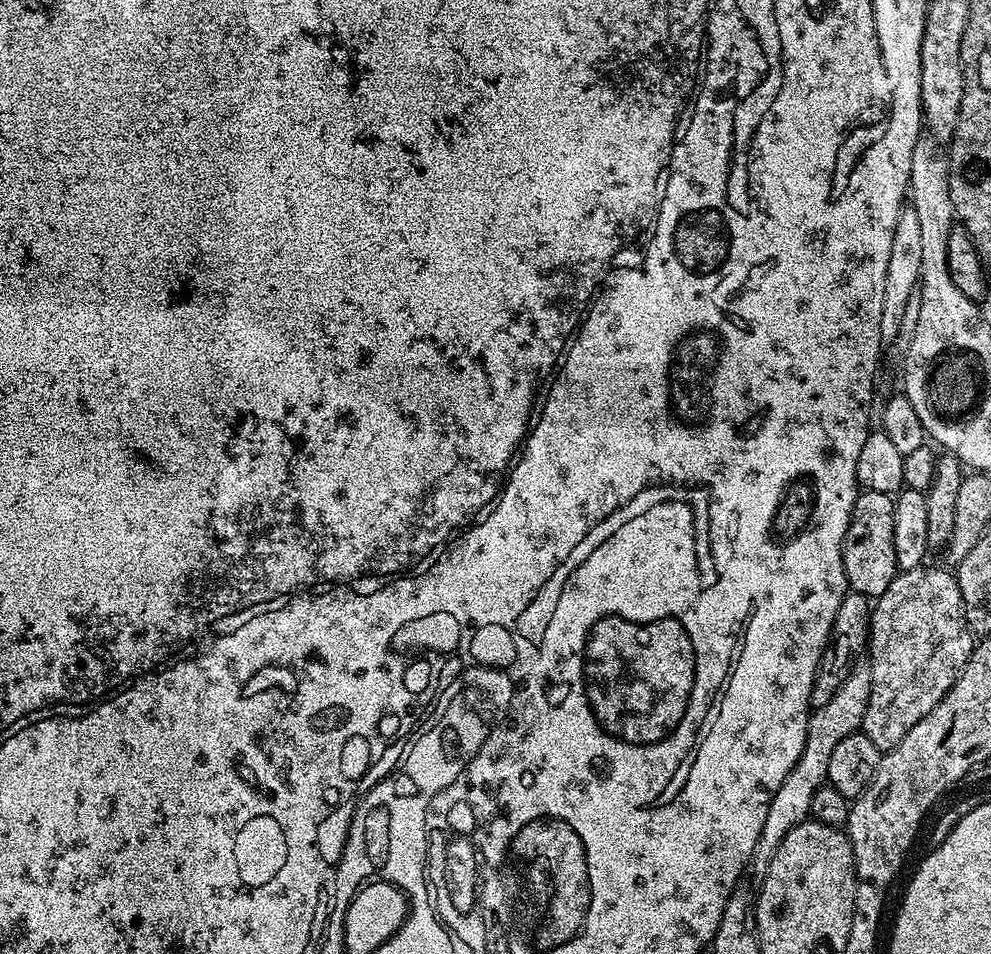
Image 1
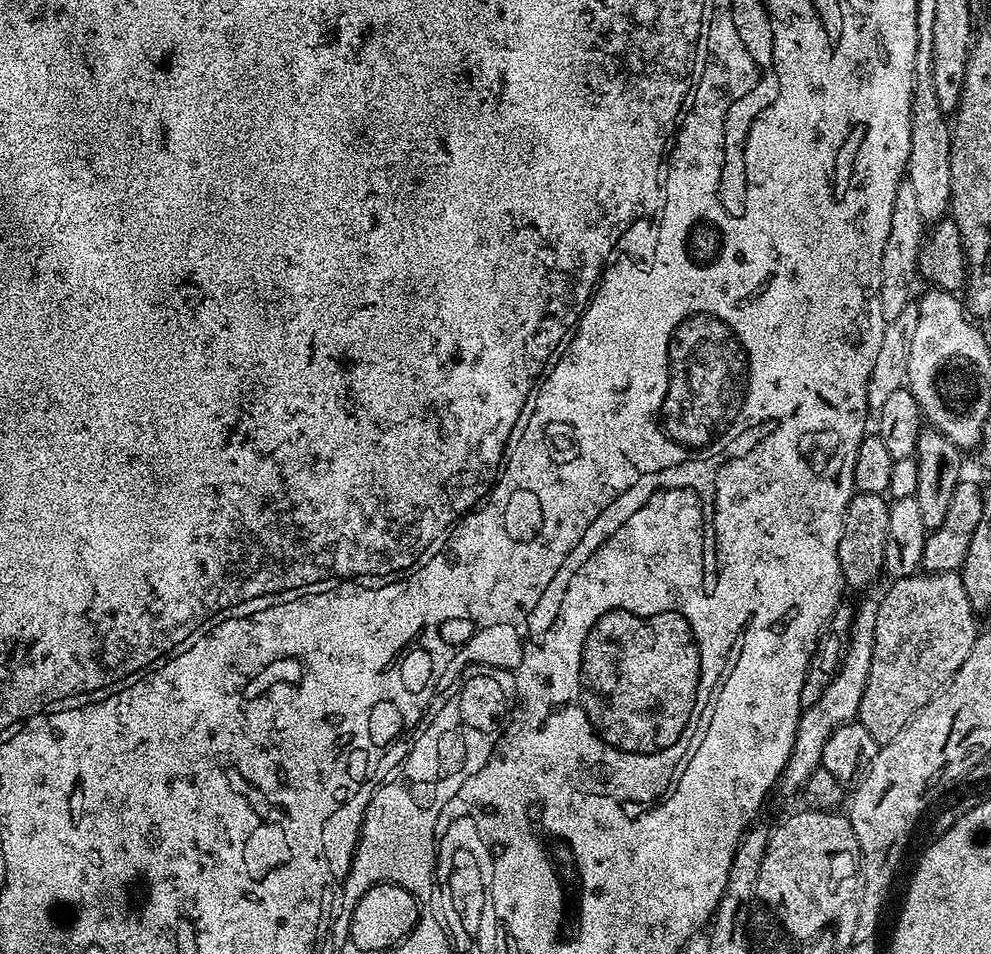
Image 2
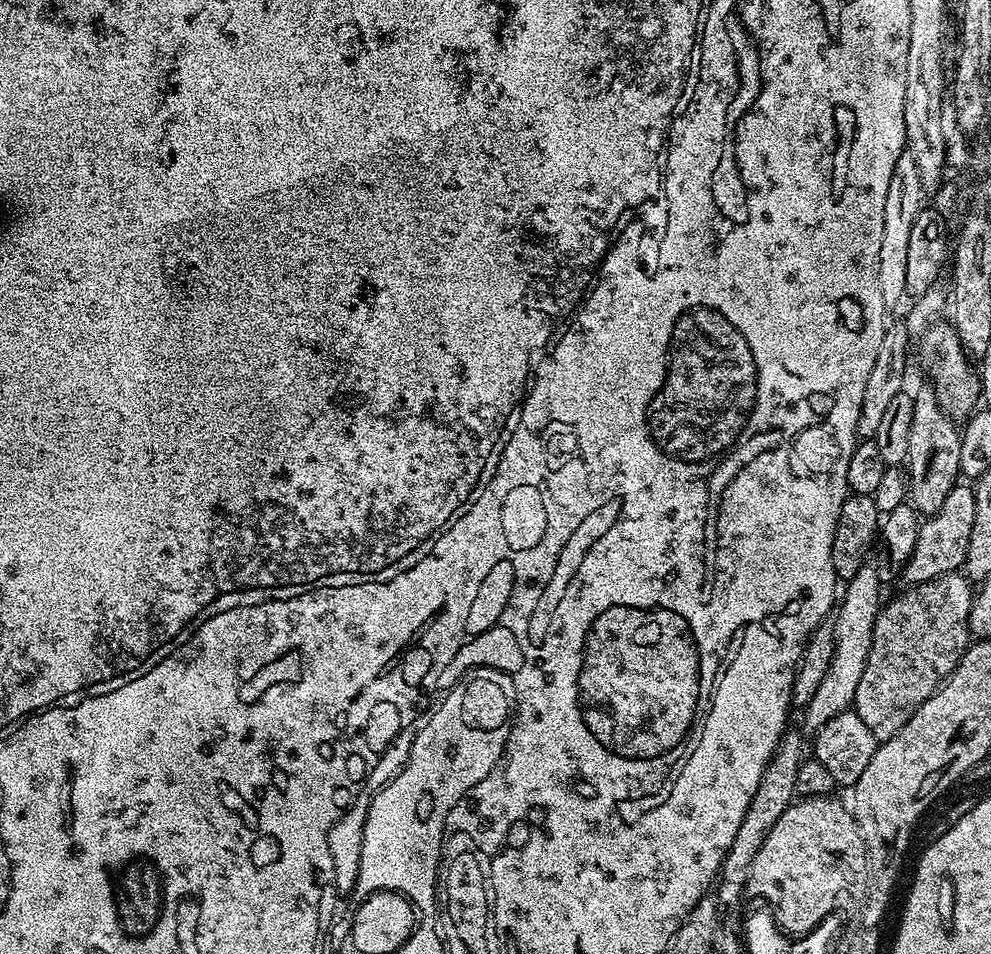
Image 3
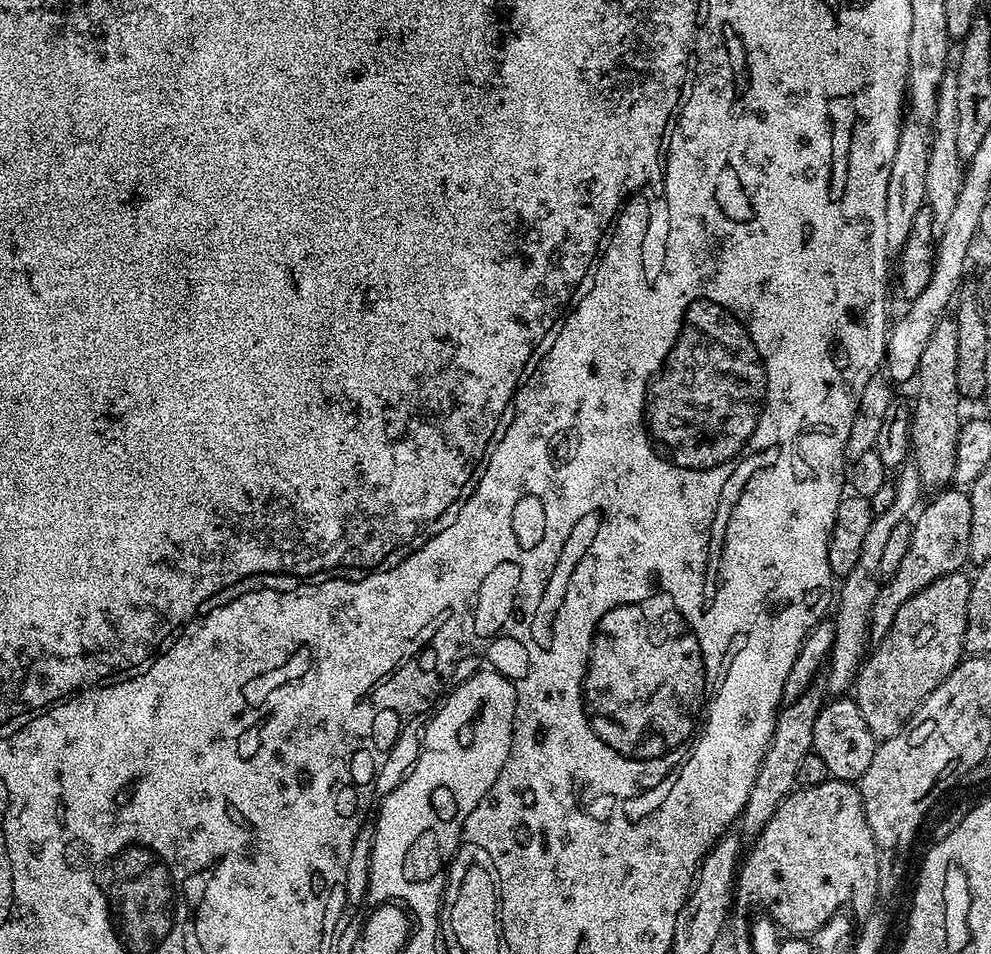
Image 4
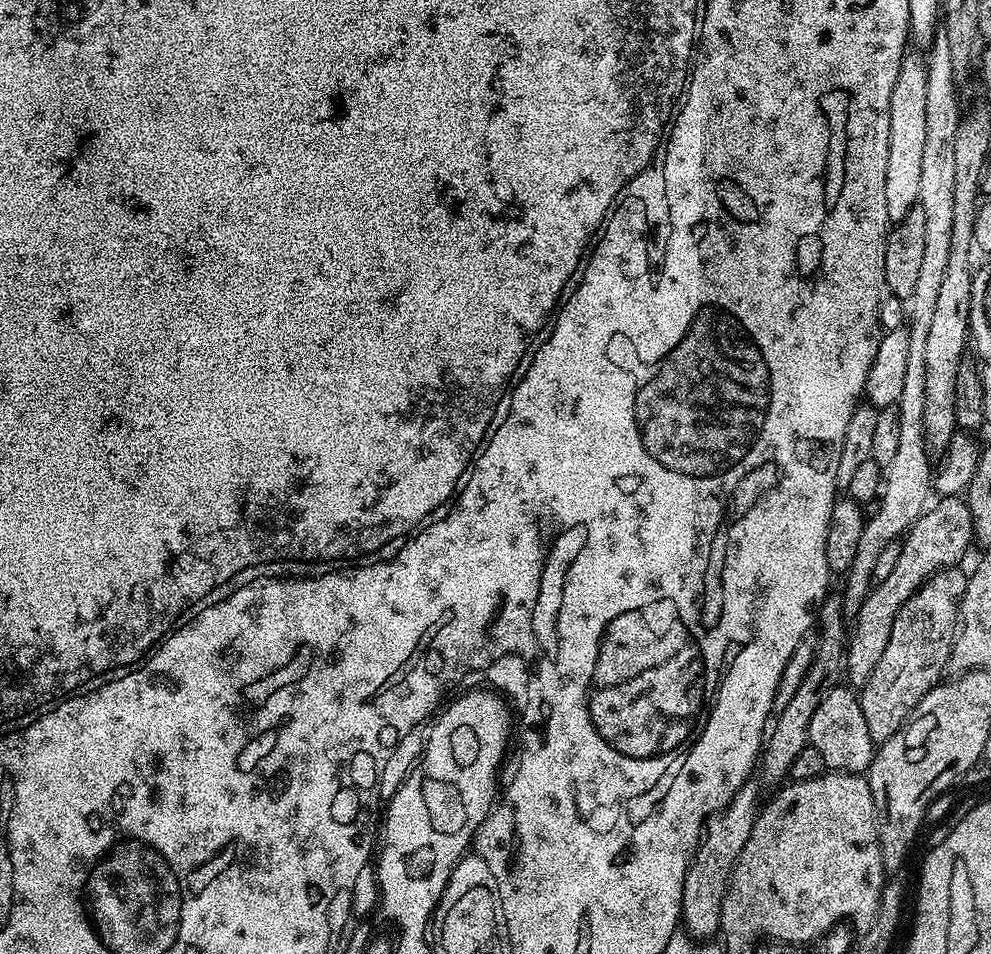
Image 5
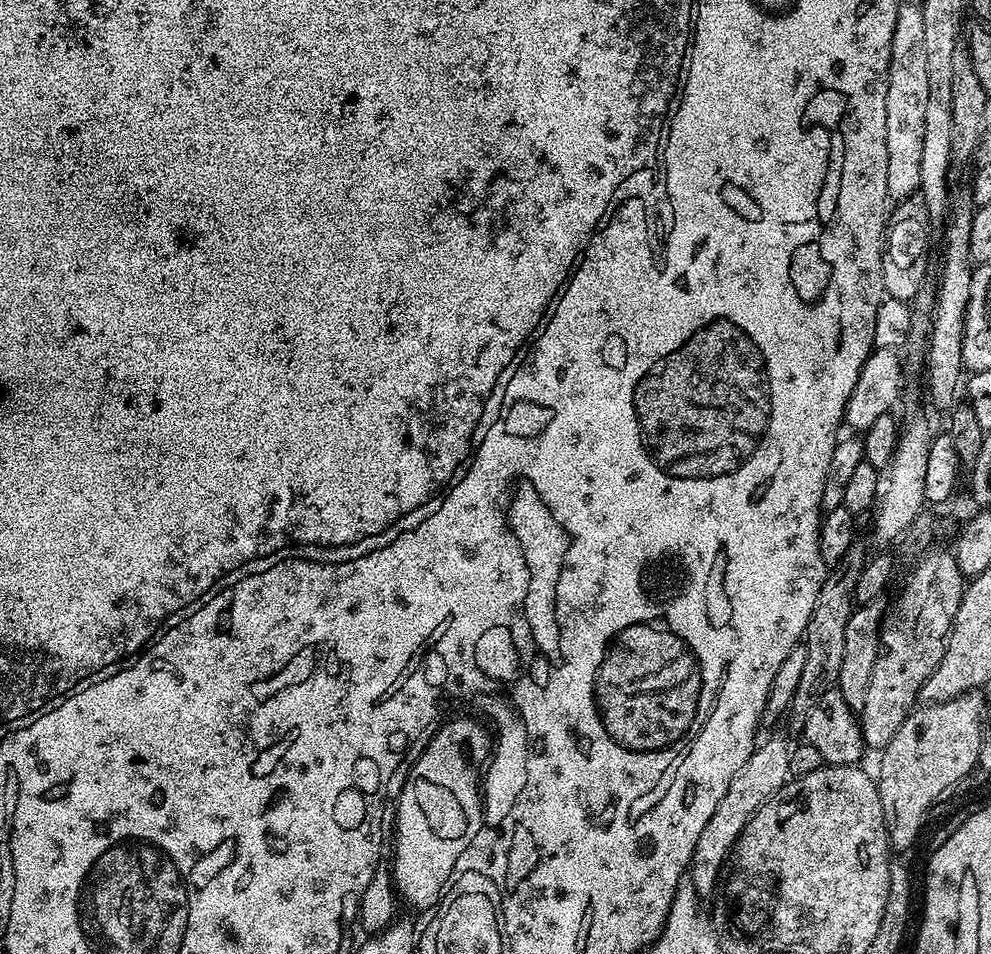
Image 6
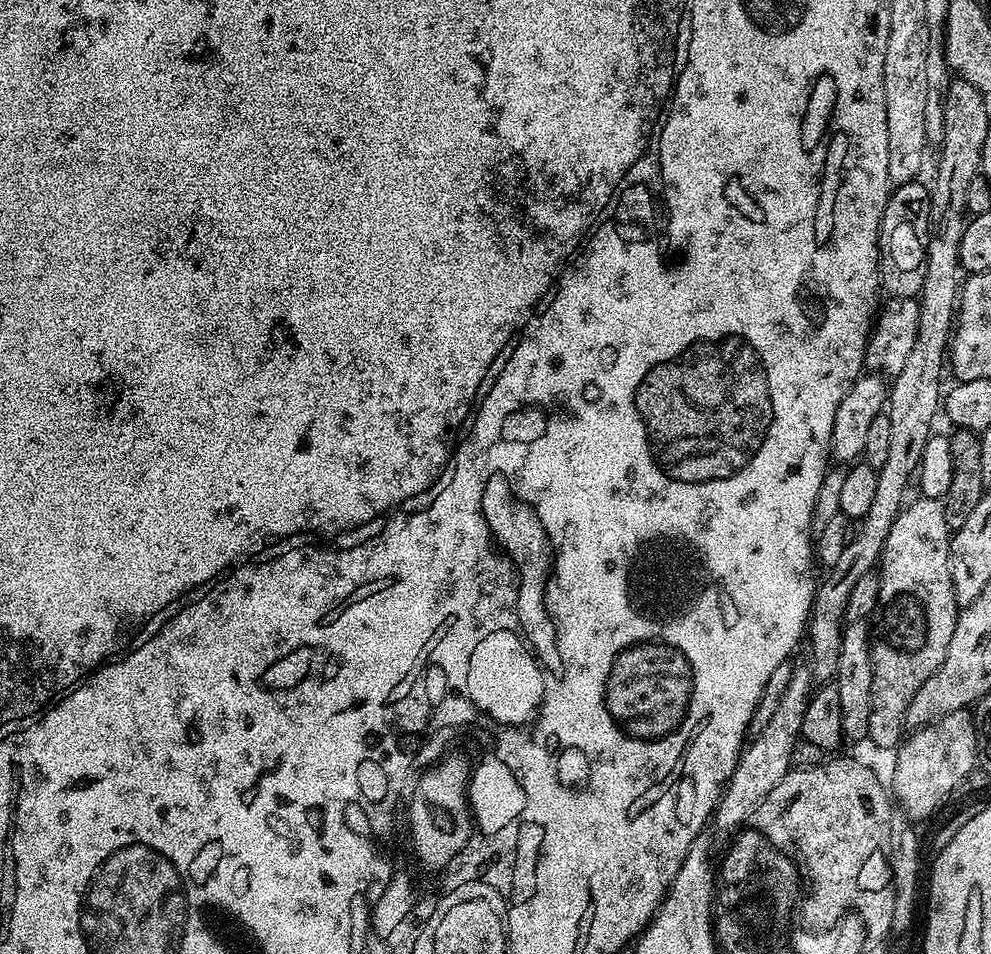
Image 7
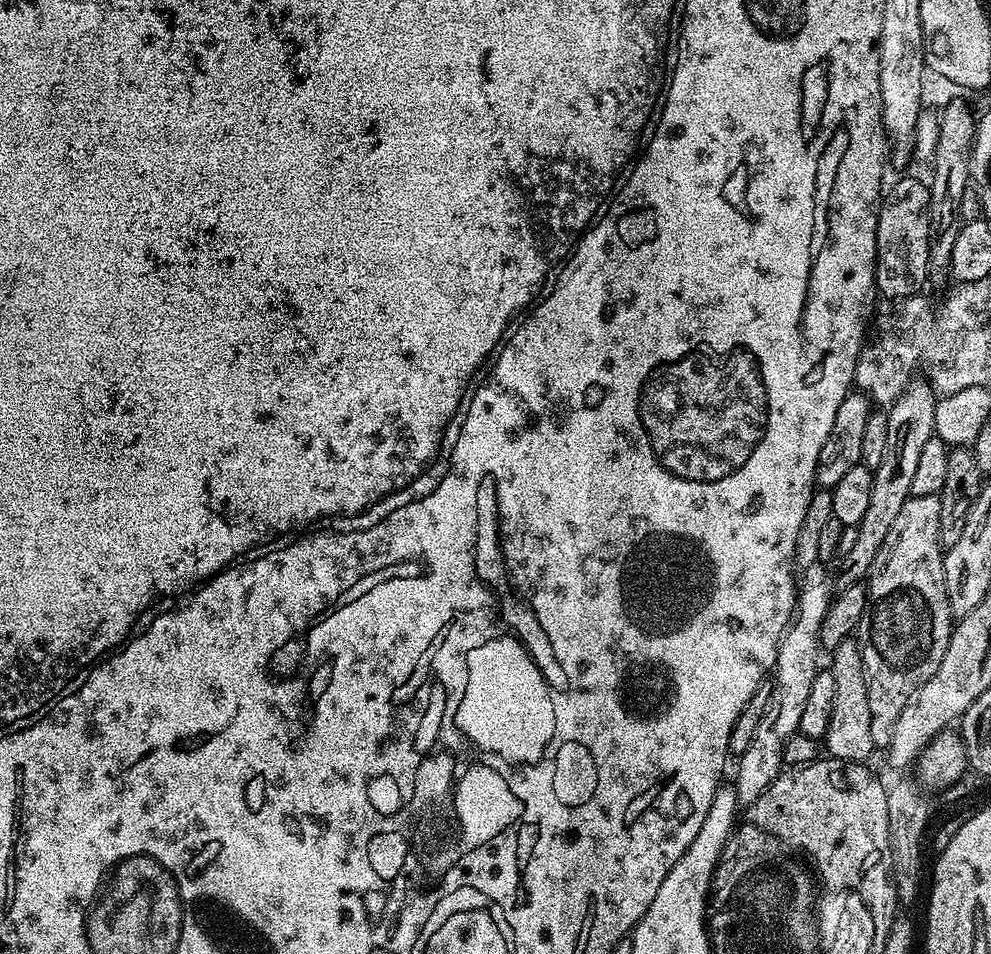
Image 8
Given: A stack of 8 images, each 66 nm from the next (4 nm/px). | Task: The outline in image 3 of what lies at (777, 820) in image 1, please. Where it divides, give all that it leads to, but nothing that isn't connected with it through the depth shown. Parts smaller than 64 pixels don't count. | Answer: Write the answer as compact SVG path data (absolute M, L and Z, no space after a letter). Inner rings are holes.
M866 562L850 578L842 588L838 607L834 612L836 622L836 649L830 662L830 670L826 670L826 678L818 686L814 698L810 698L807 708L803 709L804 724L810 730L820 729L838 714L849 711L853 707L858 681L862 678L862 670L866 670L866 658L870 658L870 646L874 638L874 622L882 607L880 600L882 585L878 578L875 563Z

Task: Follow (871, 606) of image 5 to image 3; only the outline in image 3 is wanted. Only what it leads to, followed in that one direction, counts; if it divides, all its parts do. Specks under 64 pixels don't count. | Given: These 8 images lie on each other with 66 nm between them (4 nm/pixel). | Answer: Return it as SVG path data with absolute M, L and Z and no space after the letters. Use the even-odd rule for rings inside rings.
M957 482L954 490L946 497L946 502L938 509L938 514L927 517L918 530L918 542L910 562L906 562L902 573L905 585L925 584L939 576L959 573L964 566L966 546L970 546L970 533L974 527L974 494L967 483Z

